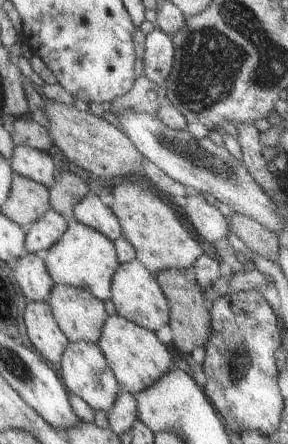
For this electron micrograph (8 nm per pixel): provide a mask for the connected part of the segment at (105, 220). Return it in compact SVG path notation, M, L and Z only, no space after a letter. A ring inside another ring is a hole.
M88 193L73 209L73 218L78 222L104 234L106 238L115 241L122 237L121 224L118 217L100 201L98 195Z

